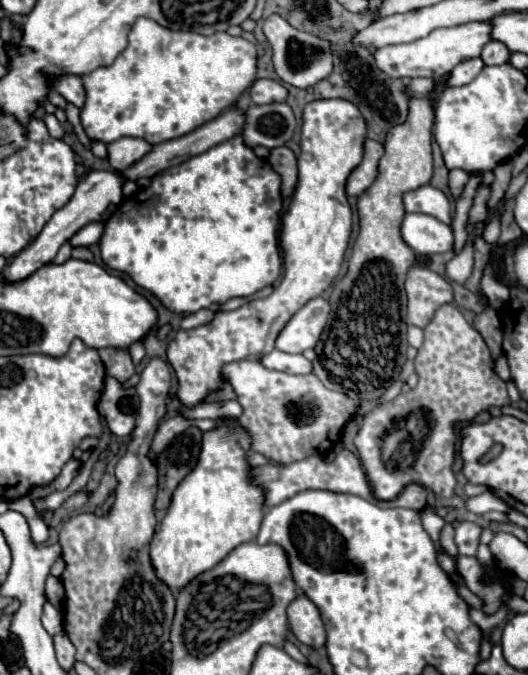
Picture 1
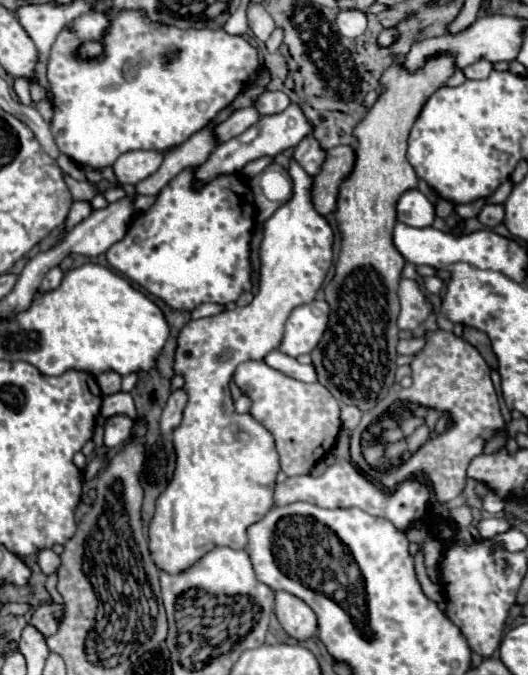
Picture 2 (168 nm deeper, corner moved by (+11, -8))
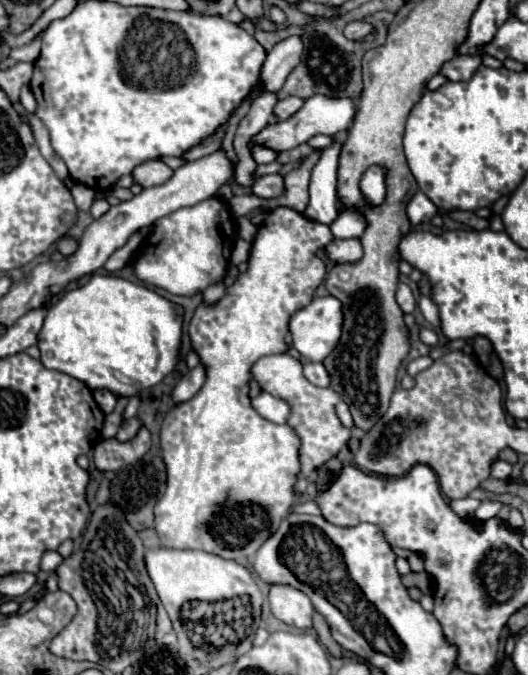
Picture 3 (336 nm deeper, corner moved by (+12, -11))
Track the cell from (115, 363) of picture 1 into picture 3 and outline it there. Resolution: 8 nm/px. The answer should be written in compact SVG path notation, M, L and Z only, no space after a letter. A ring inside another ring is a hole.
M96 389L94 399L96 399L96 403L100 405L100 409L104 413L112 413L114 407L116 407L116 397L108 389Z

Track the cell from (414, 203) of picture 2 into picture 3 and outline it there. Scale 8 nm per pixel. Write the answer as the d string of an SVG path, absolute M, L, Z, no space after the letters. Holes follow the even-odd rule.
M418 191L410 199L410 203L406 207L406 215L408 215L408 221L412 223L412 227L416 227L420 223L428 223L436 215L436 205L422 191Z

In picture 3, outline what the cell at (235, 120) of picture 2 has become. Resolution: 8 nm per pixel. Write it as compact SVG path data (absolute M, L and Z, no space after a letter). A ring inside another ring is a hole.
M262 93L260 97L256 97L252 101L250 111L238 123L238 157L242 157L242 159L248 157L246 143L252 135L256 135L256 131L260 131L262 127L266 127L270 123L272 107L276 101L278 101L278 97L274 93Z

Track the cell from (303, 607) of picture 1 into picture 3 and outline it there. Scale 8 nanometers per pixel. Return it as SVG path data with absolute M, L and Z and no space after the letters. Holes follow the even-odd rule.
M270 585L268 601L274 617L284 621L286 625L296 629L312 627L314 607L302 591L296 591L294 587L284 587L284 585Z

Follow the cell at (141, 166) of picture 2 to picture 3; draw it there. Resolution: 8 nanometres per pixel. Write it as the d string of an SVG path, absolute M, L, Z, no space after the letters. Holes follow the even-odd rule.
M148 159L132 169L132 177L140 187L154 187L172 177L172 169L160 159Z

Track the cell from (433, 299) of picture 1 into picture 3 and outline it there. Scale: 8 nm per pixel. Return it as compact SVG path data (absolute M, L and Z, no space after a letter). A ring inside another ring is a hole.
M400 283L398 291L396 291L396 301L398 301L398 305L400 305L400 309L404 313L414 313L416 299L414 299L414 295L412 295L412 291L410 291L410 287L406 283Z

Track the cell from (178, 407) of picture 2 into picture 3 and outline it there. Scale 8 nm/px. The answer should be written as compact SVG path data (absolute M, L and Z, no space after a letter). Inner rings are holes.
M198 365L198 367L194 367L192 371L188 371L188 373L178 381L178 385L174 387L174 391L172 391L174 403L178 405L178 403L184 403L184 401L192 399L192 397L200 391L202 383L204 383L204 369L202 369L202 365Z

